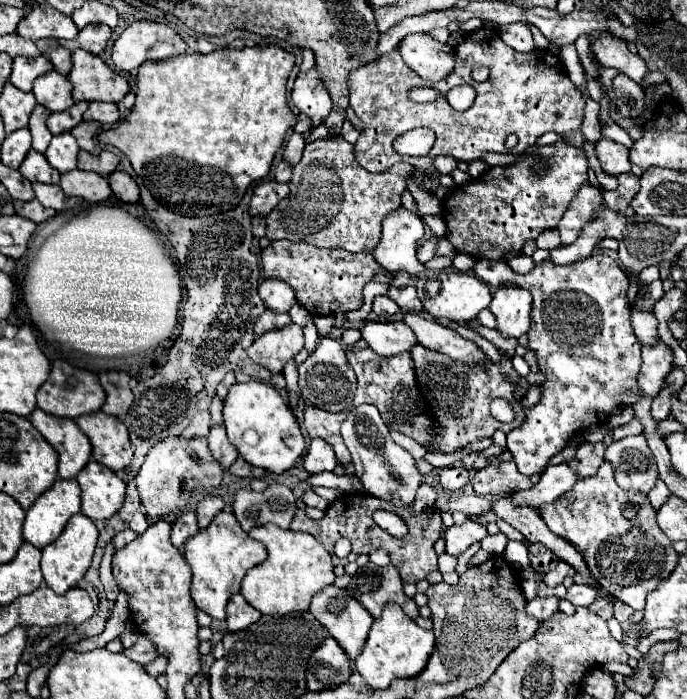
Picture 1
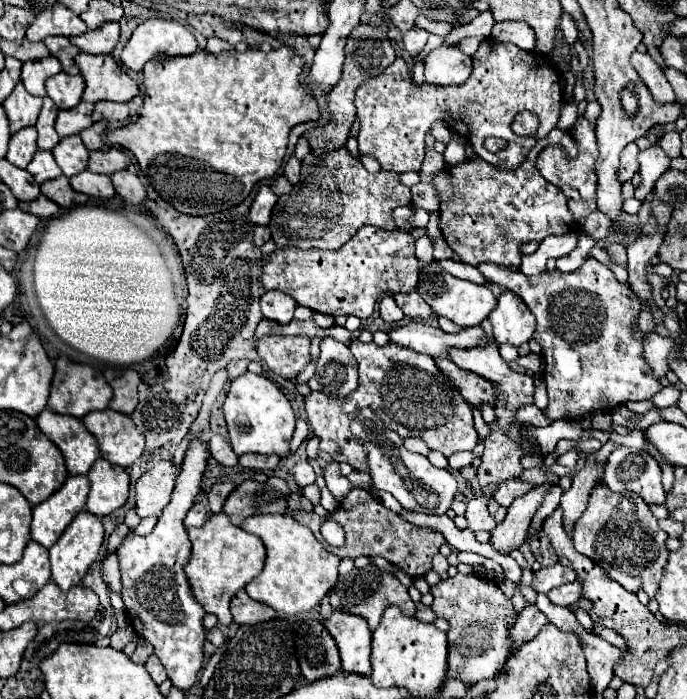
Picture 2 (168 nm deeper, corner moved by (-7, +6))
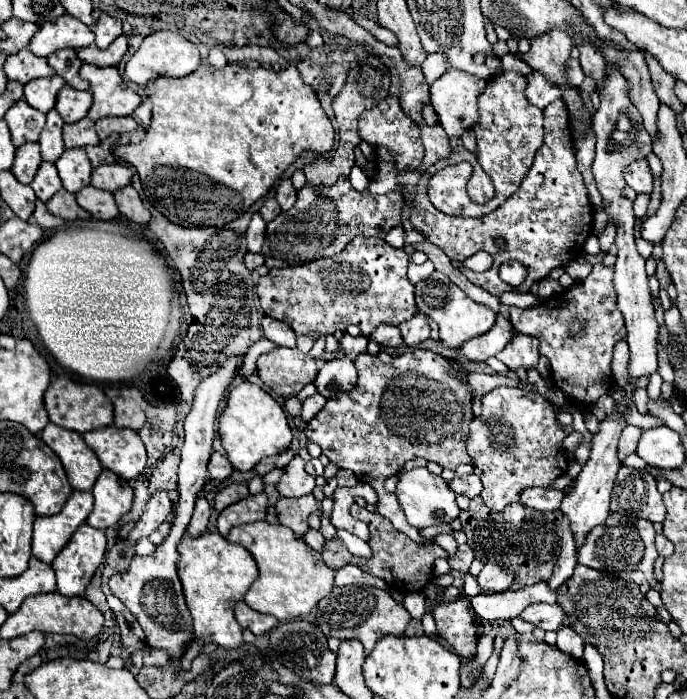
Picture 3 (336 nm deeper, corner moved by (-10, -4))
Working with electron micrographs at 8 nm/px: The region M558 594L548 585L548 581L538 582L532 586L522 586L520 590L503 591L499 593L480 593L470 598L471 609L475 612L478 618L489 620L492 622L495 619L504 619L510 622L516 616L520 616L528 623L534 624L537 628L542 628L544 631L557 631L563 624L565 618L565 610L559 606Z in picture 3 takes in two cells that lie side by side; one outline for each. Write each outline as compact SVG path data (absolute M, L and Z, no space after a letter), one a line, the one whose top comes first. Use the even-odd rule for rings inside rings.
M548 581L538 582L538 584L532 586L522 586L520 590L503 591L499 593L480 593L470 598L471 609L475 612L478 618L483 620L489 620L492 622L495 619L504 619L506 622L510 622L516 616L520 616L523 610L527 609L527 606L532 606L539 603L553 604L558 599L556 590L553 590L548 585Z
M556 601L553 604L539 603L527 606L527 609L520 614L523 620L534 624L537 628L542 628L544 631L559 630L565 616L565 610Z

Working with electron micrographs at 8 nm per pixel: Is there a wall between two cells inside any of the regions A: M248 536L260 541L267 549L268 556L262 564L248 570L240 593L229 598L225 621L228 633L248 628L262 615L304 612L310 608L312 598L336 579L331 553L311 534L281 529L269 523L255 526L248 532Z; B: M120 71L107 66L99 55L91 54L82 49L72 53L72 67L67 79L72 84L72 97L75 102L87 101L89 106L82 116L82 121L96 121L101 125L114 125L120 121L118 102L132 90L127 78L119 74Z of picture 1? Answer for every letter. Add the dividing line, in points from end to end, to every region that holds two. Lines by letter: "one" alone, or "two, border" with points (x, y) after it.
A: two, border (239, 593), (250, 604), (262, 614)
B: two, border (89, 103), (93, 100), (116, 103)

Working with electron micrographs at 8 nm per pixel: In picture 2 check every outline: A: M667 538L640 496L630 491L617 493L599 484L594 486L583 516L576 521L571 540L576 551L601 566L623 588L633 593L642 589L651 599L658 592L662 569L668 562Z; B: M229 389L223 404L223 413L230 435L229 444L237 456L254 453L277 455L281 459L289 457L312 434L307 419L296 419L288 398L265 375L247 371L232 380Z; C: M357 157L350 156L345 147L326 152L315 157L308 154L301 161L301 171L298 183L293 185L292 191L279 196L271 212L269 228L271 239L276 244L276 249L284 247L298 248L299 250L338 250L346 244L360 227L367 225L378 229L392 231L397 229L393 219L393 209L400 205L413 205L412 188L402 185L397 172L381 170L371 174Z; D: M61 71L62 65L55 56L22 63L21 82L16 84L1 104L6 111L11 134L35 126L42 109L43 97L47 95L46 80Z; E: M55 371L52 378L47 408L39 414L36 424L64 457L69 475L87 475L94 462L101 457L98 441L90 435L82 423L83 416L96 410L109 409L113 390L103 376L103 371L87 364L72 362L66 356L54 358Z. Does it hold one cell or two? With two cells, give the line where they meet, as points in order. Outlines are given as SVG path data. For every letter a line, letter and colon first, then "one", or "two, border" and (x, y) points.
A: one
B: two, border (296, 419), (292, 437), (288, 444), (287, 456)
C: one
D: two, border (21, 80), (21, 83), (28, 92), (42, 97)
E: two, border (47, 408), (57, 413), (73, 415), (81, 419)

